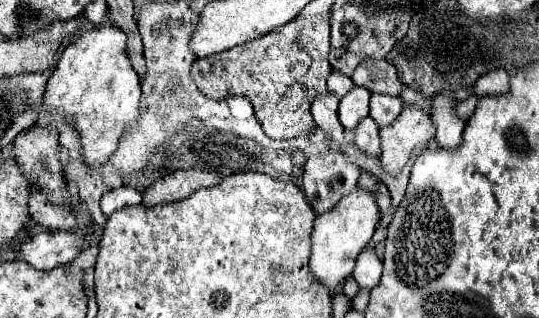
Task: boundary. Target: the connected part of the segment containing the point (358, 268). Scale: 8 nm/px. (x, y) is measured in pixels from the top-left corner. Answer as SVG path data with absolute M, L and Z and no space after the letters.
M365 247L359 257L357 257L357 265L355 265L355 271L353 271L353 277L357 279L359 287L367 287L367 289L373 289L379 279L381 279L381 271L383 271L383 263L377 255L377 251L373 247Z

